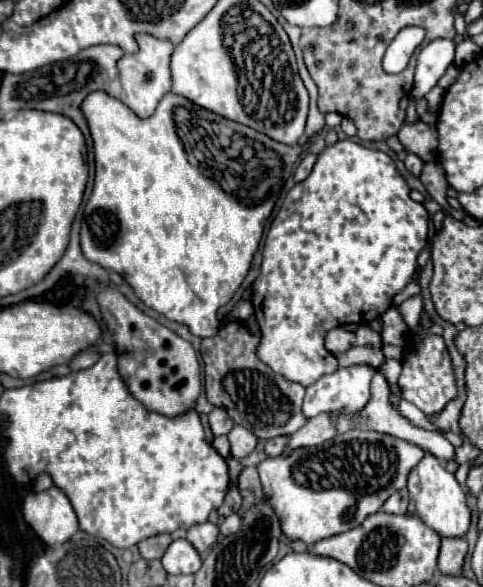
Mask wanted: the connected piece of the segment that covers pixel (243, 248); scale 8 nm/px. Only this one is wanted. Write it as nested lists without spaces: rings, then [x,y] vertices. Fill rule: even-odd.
[[[94,90],[84,98],[80,110],[92,134],[96,174],[92,196],[84,208],[80,244],[88,260],[104,266],[106,270],[122,274],[146,306],[164,314],[168,320],[186,324],[194,336],[210,338],[220,328],[216,318],[218,308],[234,296],[248,274],[250,262],[264,232],[264,220],[268,220],[288,178],[274,176],[274,152],[280,158],[290,152],[292,170],[309,142],[286,146],[238,122],[224,120],[218,114],[214,118],[194,102],[188,102],[186,106],[186,102],[186,98],[168,92],[150,118],[138,118],[126,104],[104,90]]]

